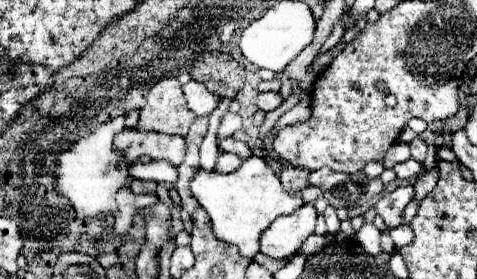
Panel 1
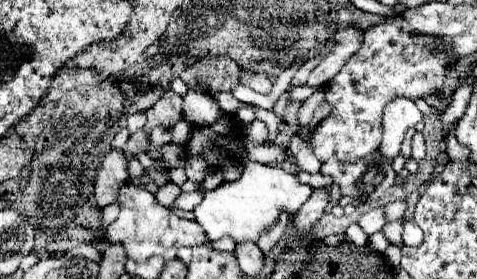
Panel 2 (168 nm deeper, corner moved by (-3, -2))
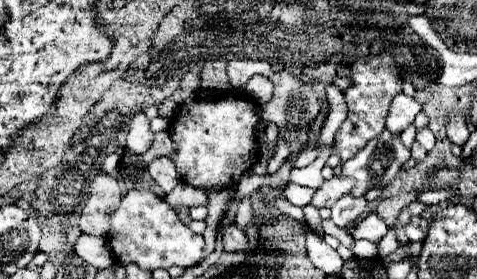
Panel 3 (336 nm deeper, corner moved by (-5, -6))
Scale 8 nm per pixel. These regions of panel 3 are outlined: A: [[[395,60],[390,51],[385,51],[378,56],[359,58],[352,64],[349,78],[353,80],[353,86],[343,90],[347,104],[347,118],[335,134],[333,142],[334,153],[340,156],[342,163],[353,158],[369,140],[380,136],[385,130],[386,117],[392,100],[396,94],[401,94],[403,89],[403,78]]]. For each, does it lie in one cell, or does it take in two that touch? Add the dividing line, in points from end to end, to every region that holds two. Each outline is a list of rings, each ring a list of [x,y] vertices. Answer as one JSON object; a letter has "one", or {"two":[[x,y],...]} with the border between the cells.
{"A":"one"}

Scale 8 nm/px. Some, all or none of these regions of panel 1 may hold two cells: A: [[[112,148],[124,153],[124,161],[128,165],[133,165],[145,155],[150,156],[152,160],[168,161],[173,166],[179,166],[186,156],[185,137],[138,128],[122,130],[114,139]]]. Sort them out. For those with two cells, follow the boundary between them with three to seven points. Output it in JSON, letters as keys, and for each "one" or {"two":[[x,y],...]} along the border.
{"A":"one"}

